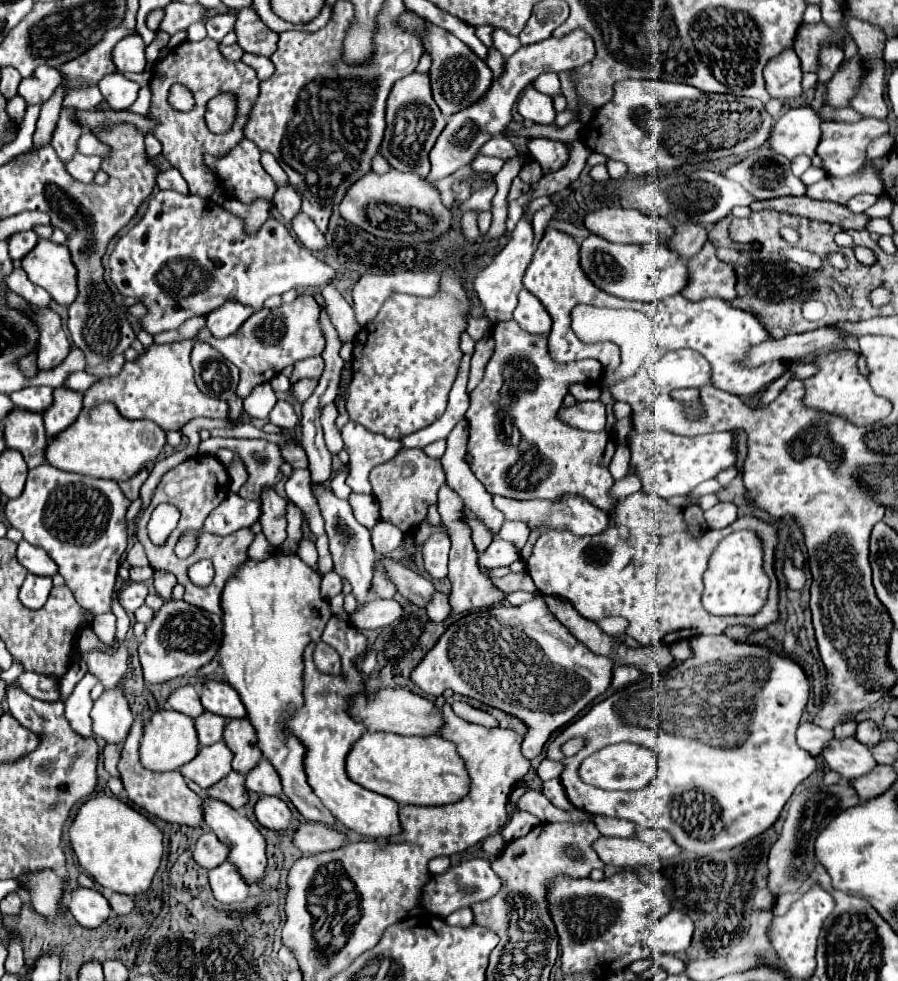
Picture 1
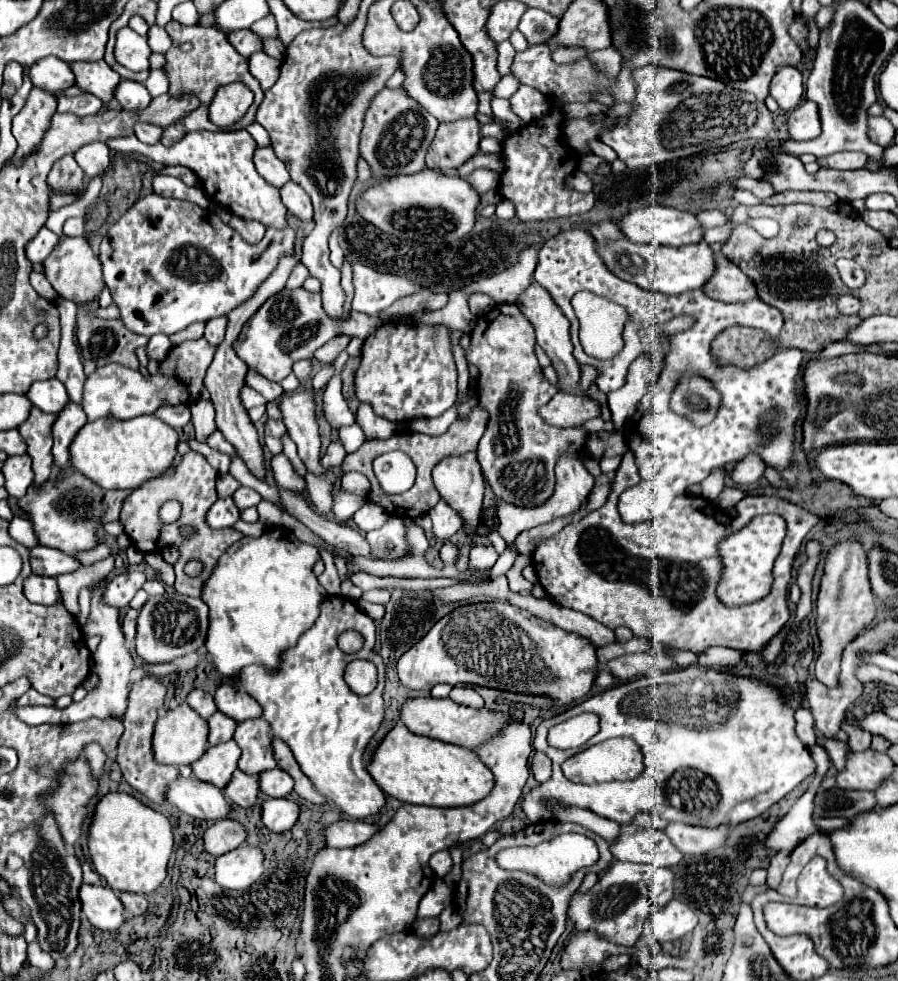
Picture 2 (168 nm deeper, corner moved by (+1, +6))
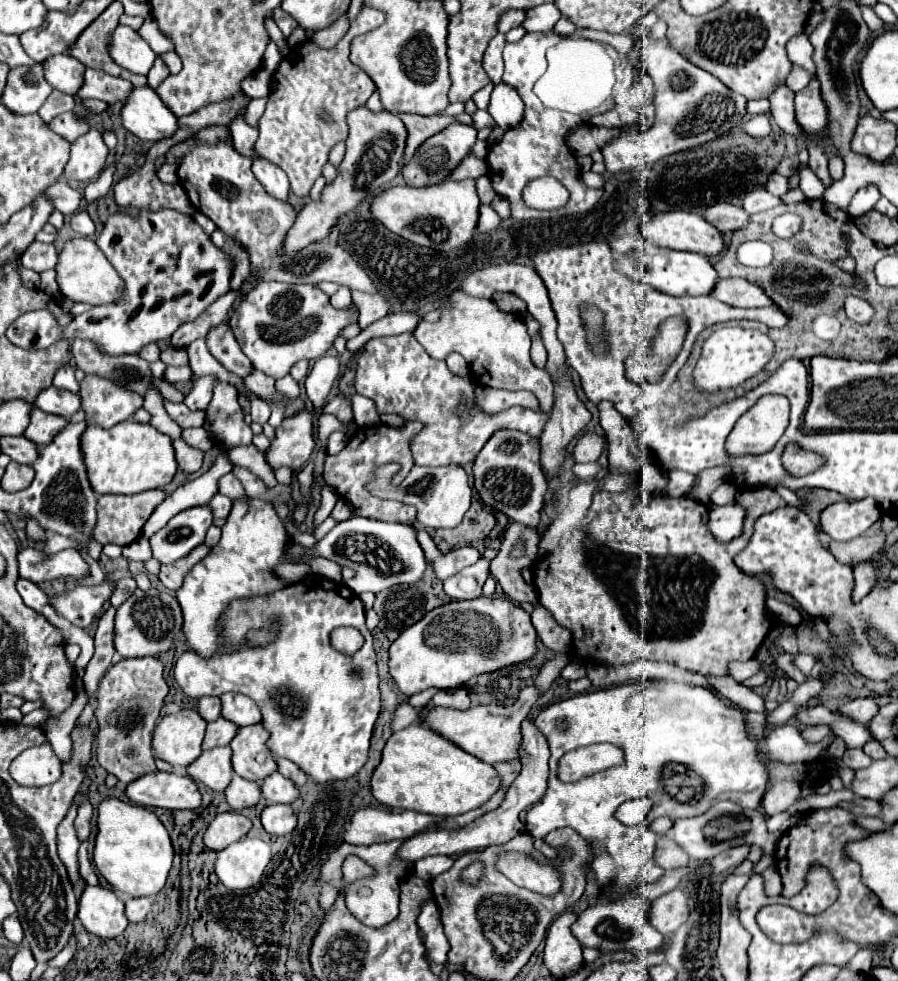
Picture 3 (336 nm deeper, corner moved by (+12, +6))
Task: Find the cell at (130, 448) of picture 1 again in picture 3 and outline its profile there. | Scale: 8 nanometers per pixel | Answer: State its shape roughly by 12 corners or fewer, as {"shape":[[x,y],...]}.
{"shape":[[136,420],[88,426],[80,450],[96,494],[164,488],[170,436]]}

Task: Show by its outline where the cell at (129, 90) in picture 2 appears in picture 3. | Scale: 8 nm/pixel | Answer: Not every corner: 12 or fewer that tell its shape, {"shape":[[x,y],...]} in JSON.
{"shape":[[132,88],[120,118],[132,136],[162,140],[176,130],[158,94]]}

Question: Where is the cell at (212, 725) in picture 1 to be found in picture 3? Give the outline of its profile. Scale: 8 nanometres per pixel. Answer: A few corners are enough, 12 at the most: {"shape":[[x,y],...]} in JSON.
{"shape":[[218,718],[208,722],[202,750],[226,746],[236,726]]}

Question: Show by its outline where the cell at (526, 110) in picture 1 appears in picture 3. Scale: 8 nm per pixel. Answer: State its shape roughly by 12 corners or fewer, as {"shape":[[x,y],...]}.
{"shape":[[500,82],[488,112],[508,130],[522,120],[524,102],[512,86]]}

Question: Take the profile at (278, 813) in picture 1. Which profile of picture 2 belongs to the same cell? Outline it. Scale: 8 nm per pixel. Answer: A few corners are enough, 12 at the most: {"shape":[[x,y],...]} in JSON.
{"shape":[[287,798],[263,802],[263,822],[271,832],[287,832],[299,806]]}

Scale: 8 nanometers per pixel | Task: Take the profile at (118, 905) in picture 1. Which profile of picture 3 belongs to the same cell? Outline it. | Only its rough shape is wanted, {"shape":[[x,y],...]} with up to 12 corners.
{"shape":[[154,896],[126,898],[126,918],[140,922],[146,918]]}

